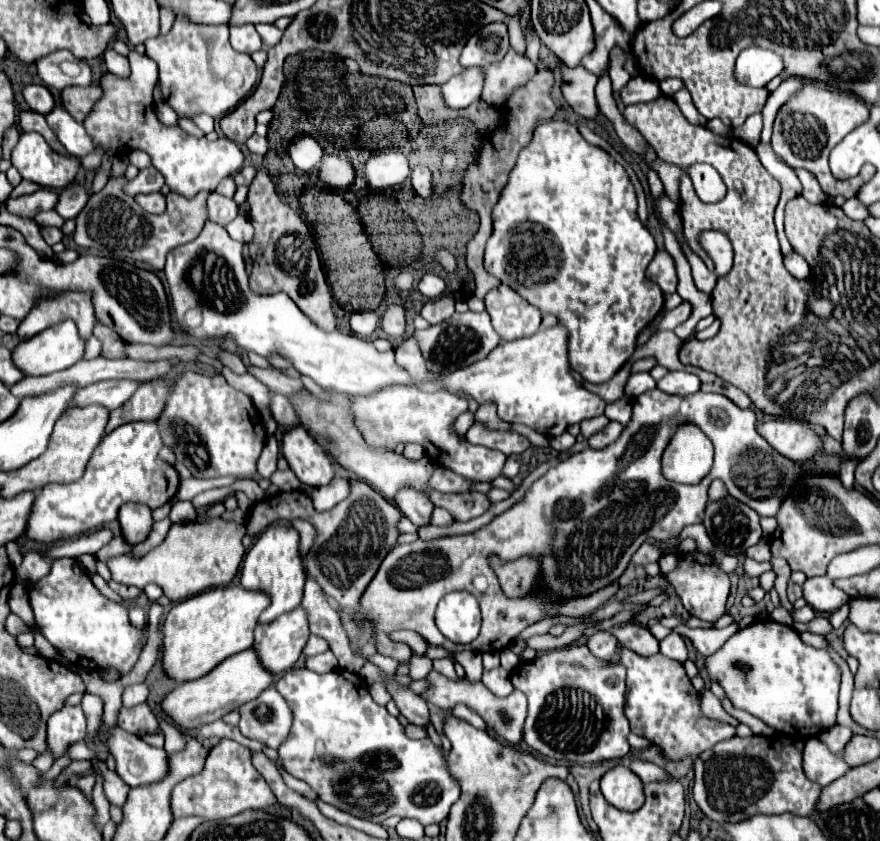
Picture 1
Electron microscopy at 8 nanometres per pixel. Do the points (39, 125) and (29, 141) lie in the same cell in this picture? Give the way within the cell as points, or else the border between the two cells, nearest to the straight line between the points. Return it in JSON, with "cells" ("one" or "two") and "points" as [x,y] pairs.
{"cells":"two","points":[[23,131],[38,132],[54,152],[71,157]]}

